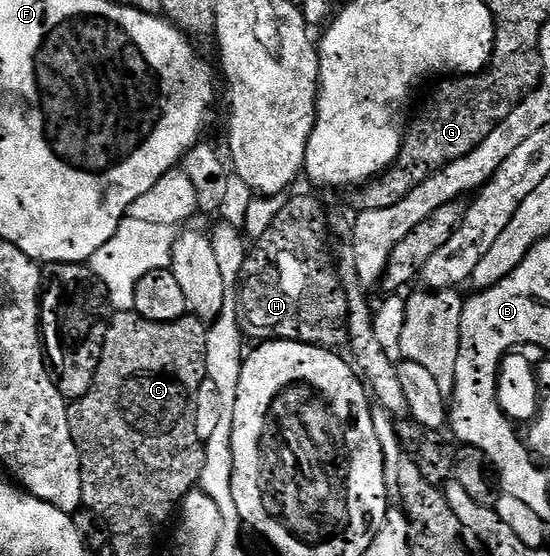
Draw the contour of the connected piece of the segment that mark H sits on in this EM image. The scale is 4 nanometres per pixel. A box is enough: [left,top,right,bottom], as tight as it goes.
[238,194,349,348]

